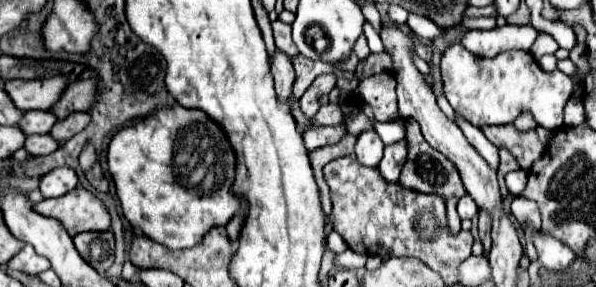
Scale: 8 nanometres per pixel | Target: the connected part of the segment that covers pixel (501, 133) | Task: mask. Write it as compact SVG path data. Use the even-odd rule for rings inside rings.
M488 125L482 129L486 139L494 143L498 149L504 147L512 153L512 157L518 161L520 169L528 171L534 161L538 161L544 155L544 147L540 145L534 129L520 133L514 129L514 125Z

